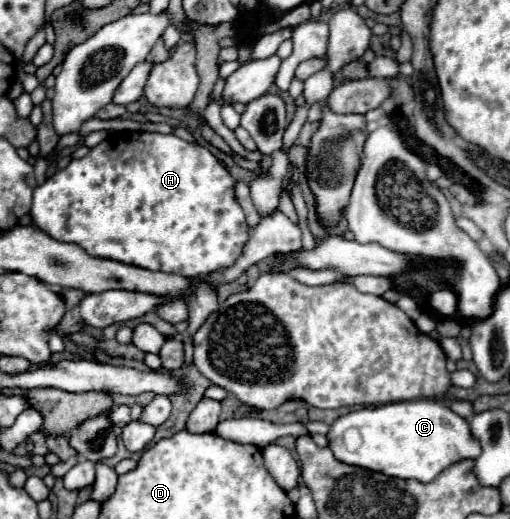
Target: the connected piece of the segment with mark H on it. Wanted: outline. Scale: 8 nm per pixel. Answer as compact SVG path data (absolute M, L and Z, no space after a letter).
M120 132L116 134L116 144L114 140L104 140L102 144L94 146L84 158L80 160L72 160L64 170L58 170L54 176L50 176L42 186L38 186L34 190L34 204L30 210L30 218L32 222L46 232L48 236L60 240L60 242L70 242L70 244L78 244L82 250L86 250L92 256L98 258L112 258L124 264L134 264L146 270L160 270L160 272L172 272L172 274L180 274L186 278L194 278L200 274L210 274L214 270L226 268L230 266L244 248L244 242L248 240L248 230L250 226L246 224L244 218L244 210L236 200L236 192L234 192L234 178L228 174L228 170L218 162L218 158L204 146L196 144L196 142L186 142L174 134L154 134L154 132Z

